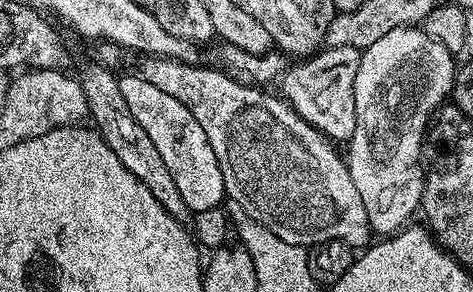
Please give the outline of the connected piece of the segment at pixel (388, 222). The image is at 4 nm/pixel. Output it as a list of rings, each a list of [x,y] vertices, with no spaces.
[[[420,25],[395,28],[361,51],[359,72],[355,72],[355,132],[347,143],[347,165],[355,192],[359,192],[363,208],[367,208],[369,229],[374,235],[392,235],[412,219],[409,217],[413,213],[418,213],[425,187],[423,147],[427,131],[433,115],[452,95],[457,67],[453,53]]]

